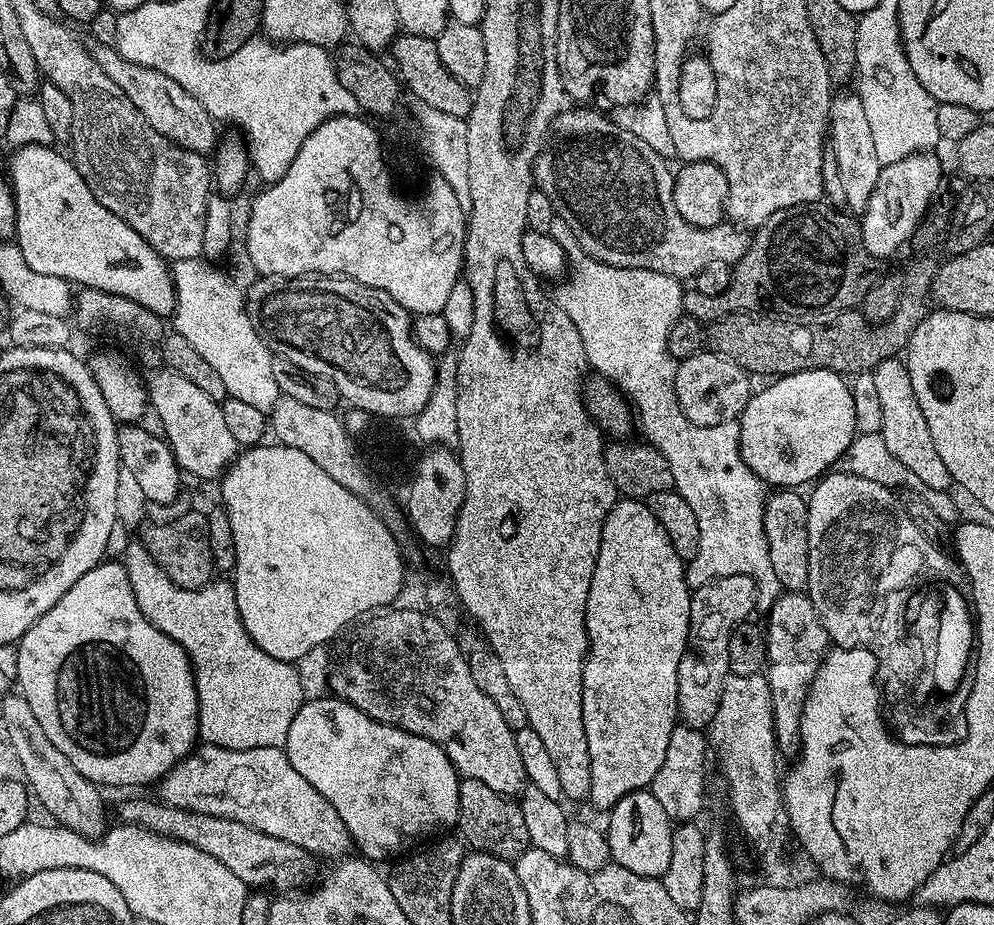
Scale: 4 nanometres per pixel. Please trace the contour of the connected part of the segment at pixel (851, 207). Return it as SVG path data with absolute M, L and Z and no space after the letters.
M849 90L833 97L829 112L828 142L831 155L832 152L834 154L841 188L839 191L845 207L847 211L862 216L869 204L870 194L879 189L880 171L883 171L884 166L880 162L880 156L875 153L874 138L870 135L870 126L867 125L859 93Z

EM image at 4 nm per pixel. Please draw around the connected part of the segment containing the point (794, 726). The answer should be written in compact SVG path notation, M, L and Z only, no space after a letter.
M784 592L767 609L766 616L766 675L772 691L772 729L776 735L776 751L781 757L795 757L800 750L800 719L804 703L820 664L824 661L824 655L830 651L830 641L820 615L804 592Z

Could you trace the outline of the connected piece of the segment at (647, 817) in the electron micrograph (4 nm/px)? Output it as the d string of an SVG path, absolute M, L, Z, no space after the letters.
M650 790L626 794L610 810L606 835L612 851L612 860L626 870L643 876L663 877L666 866L670 866L670 846L672 845L673 821L668 819L666 810L654 798Z

